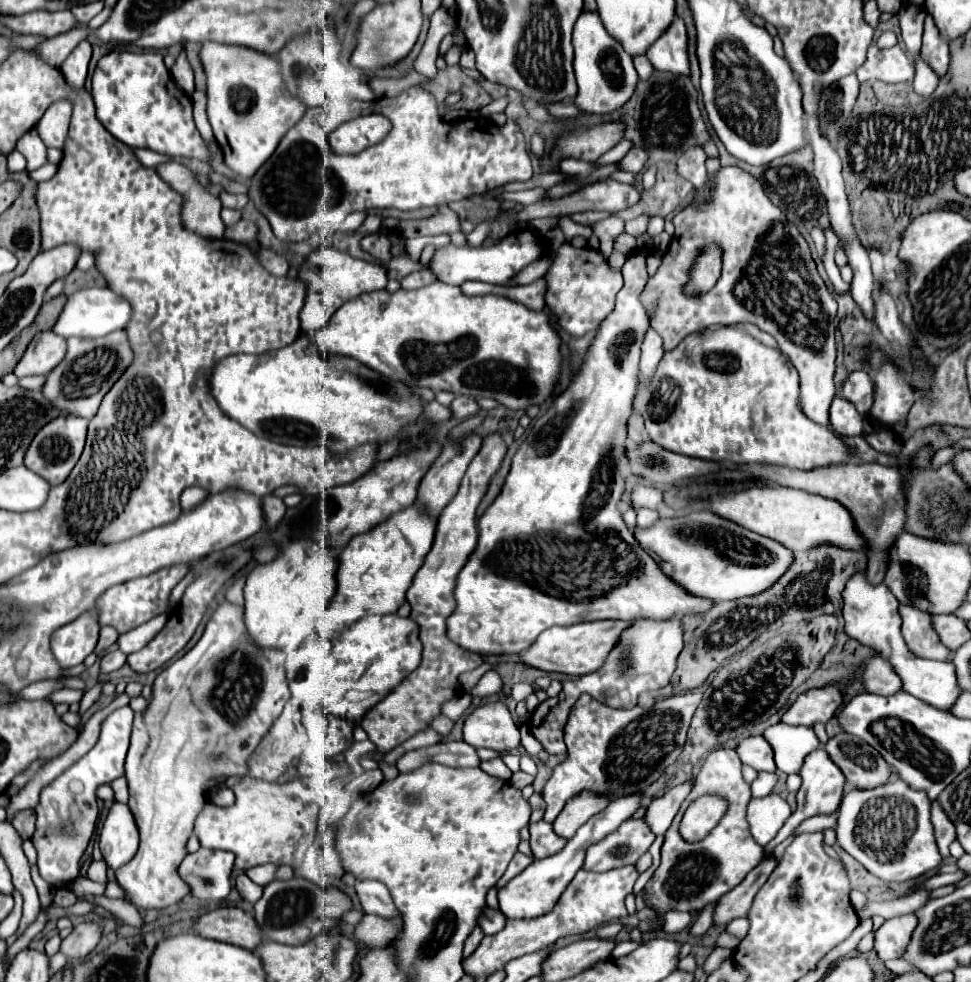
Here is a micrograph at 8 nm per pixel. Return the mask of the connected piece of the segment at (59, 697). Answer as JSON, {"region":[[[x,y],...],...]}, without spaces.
{"region":[[[62,688],[62,690],[54,690],[46,700],[50,700],[52,704],[58,704],[58,702],[80,702],[82,698],[82,692],[80,690],[72,690],[72,688]]]}

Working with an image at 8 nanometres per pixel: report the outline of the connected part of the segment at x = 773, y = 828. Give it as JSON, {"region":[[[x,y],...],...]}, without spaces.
{"region":[[[768,794],[764,798],[752,798],[748,804],[748,824],[754,840],[760,846],[766,846],[778,830],[784,826],[788,816],[792,814],[788,802],[778,794]]]}

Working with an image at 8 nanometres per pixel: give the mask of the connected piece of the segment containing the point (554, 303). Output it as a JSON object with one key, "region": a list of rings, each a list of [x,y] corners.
{"region":[[[564,242],[554,252],[552,266],[542,278],[546,280],[546,308],[556,316],[558,328],[574,338],[582,338],[598,328],[612,312],[616,294],[622,288],[622,274],[608,264],[602,250],[574,248],[570,242]]]}

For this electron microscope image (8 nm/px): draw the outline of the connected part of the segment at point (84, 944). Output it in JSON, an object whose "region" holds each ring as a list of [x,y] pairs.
{"region":[[[92,920],[80,922],[74,926],[74,932],[62,940],[60,952],[70,960],[86,958],[94,952],[100,936],[102,936],[102,930],[98,924],[94,924]]]}

